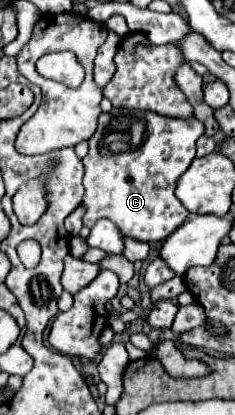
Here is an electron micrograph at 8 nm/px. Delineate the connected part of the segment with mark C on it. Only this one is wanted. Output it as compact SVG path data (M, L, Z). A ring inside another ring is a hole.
M117 107L101 113L97 131L89 141L89 153L83 157L83 225L93 227L99 219L109 219L123 235L139 241L167 239L191 215L175 197L175 185L189 169L195 157L195 141L201 135L203 123L197 117L175 119L153 111Z

